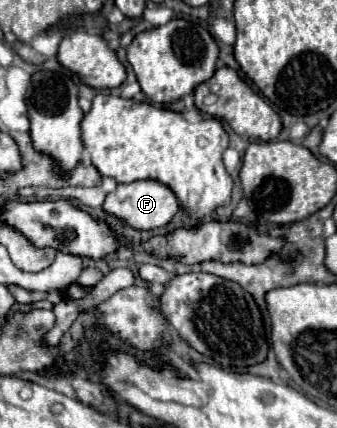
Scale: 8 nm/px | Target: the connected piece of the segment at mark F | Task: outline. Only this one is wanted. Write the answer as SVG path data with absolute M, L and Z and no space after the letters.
M137 180L137 182L129 182L129 184L119 184L115 192L107 194L103 208L111 216L125 220L129 226L133 226L137 230L153 230L153 228L165 226L177 214L179 200L169 186L165 186L157 180Z

